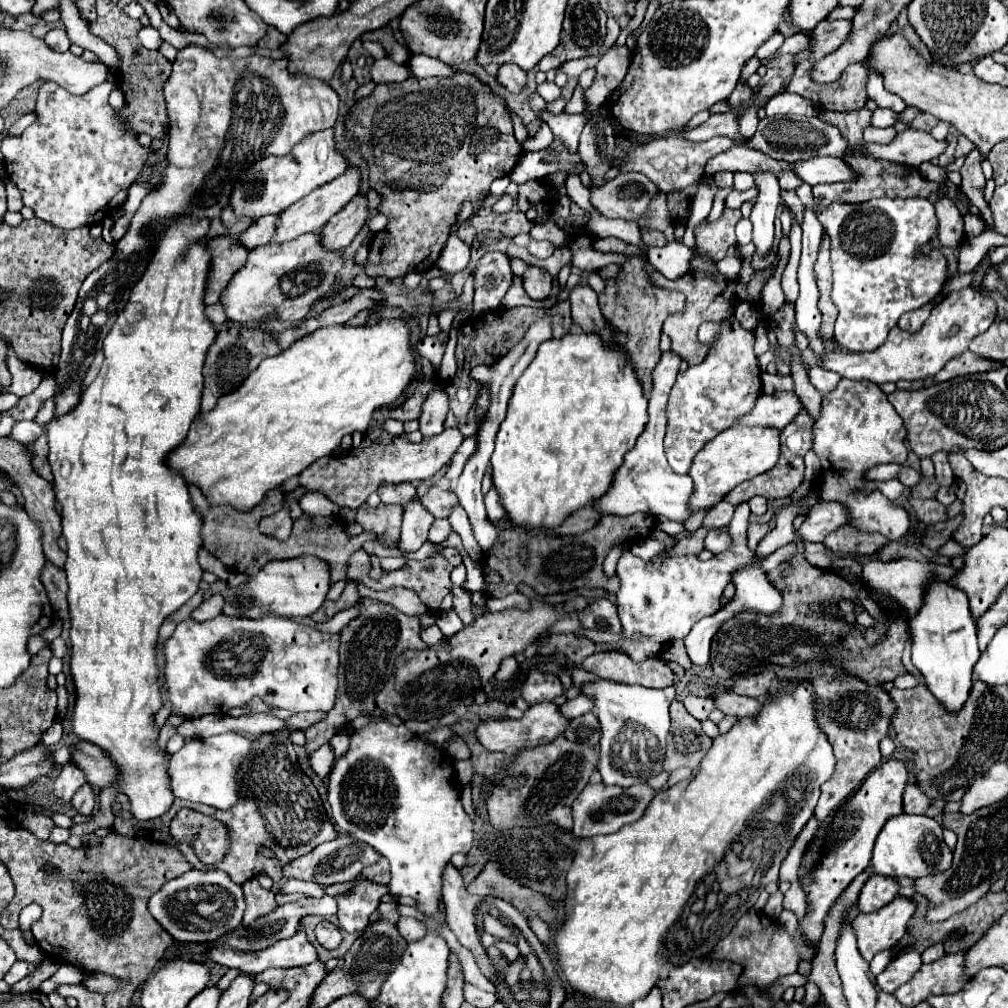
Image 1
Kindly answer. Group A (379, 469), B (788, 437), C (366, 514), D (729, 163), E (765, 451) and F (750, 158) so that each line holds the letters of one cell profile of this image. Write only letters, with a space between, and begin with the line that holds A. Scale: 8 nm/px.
A
B
C
D F
E

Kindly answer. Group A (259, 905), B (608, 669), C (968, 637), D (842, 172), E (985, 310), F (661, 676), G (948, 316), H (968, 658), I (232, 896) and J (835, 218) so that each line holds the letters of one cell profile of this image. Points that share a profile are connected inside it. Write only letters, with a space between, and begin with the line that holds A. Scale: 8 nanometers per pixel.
A
B F
C H
D
E G
I
J

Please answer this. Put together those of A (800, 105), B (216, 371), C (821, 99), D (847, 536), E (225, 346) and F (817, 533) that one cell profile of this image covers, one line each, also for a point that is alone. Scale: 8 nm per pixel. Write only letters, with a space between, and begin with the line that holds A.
A
B E
C
D
F

